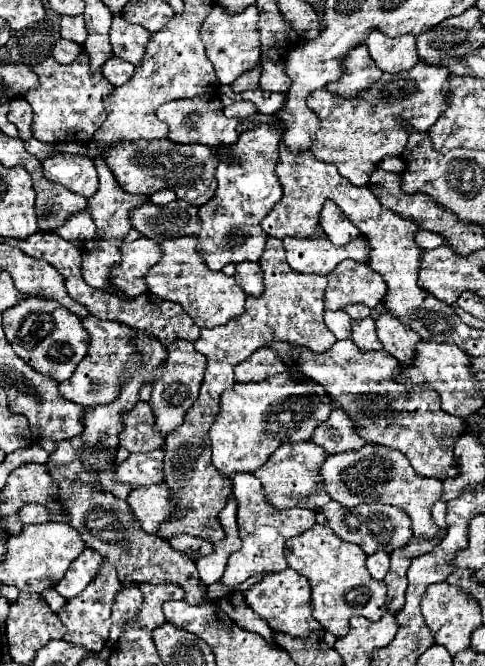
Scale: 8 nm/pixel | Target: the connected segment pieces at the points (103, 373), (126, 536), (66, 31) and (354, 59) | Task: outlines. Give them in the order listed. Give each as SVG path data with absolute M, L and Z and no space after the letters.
M88 315L82 321L82 327L88 331L90 335L90 347L86 357L78 363L76 371L72 373L70 379L62 381L58 385L58 391L64 399L78 403L82 407L94 407L94 405L102 405L102 403L110 403L112 399L118 397L122 379L126 375L132 375L138 367L138 355L136 355L136 347L130 339L130 333L134 329L130 329L128 325L116 323L116 321L102 321L98 317Z
M62 481L60 503L70 515L70 525L82 535L82 541L118 569L118 579L122 583L178 583L184 587L186 603L198 605L212 601L206 587L200 585L198 569L192 559L186 559L186 555L180 551L172 551L170 543L162 541L158 535L142 531L126 501L106 491L90 491L78 481Z
M64 15L62 17L62 23L60 23L60 35L72 43L78 43L78 45L84 45L86 41L86 25L84 25L84 17L82 15L76 15L76 17L70 17L70 15Z
M358 45L354 47L354 51L350 51L343 63L344 75L336 81L330 83L328 89L340 97L358 97L358 93L366 87L370 87L372 83L376 83L376 79L382 77L382 71L378 67L374 67L374 61L370 59L366 45Z

